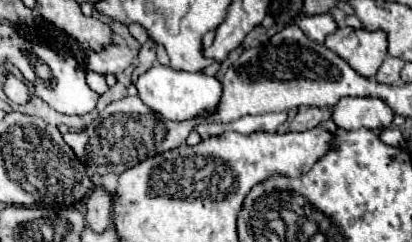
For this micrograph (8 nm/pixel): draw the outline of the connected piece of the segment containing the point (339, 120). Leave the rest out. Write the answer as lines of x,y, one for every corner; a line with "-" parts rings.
342,98
332,110
332,120
342,130
384,130
392,124
392,110
380,98

